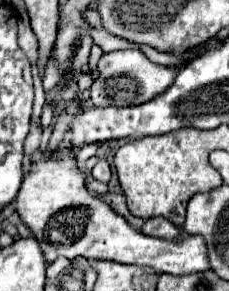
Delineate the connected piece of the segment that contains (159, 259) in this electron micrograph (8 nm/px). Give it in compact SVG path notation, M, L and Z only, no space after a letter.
M56 151L54 155L34 153L30 173L24 177L16 197L16 213L30 227L38 239L46 261L56 257L74 259L78 255L86 259L108 259L116 263L148 265L156 273L192 275L208 273L208 251L202 235L182 233L178 239L160 239L136 231L108 207L102 199L92 197L84 185L84 173L74 163L72 151Z

